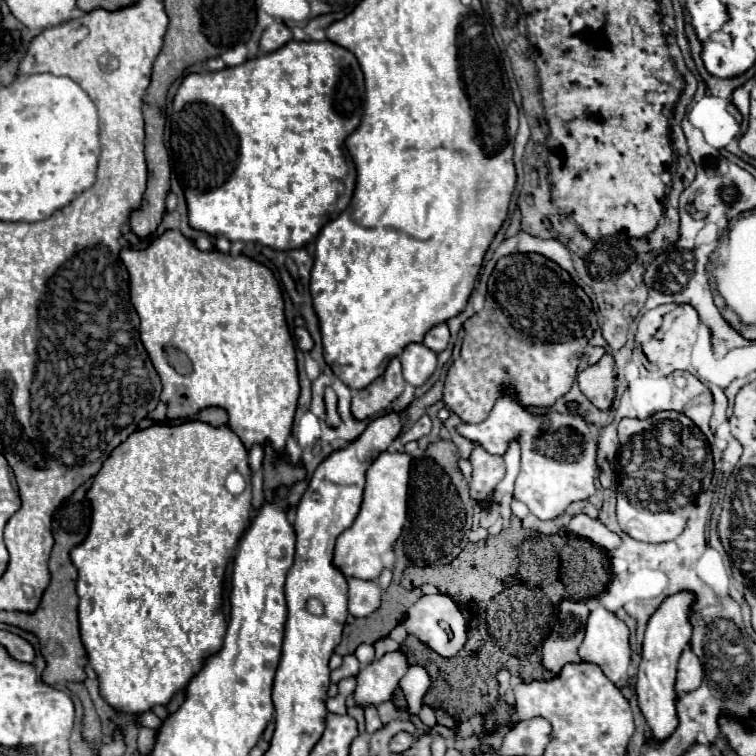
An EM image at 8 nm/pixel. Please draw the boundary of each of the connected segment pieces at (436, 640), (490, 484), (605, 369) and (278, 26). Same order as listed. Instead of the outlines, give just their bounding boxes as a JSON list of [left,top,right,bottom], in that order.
[[402,595,466,657],[470,447,506,507],[578,353,614,409],[260,21,292,53]]

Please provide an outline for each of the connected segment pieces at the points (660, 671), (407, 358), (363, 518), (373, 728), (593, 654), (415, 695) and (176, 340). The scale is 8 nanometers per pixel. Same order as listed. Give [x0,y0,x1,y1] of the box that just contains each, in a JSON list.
[[636,593,694,741],[400,343,436,387],[334,453,410,581],[366,707,382,733],[580,605,630,687],[400,667,428,713],[122,231,300,457]]

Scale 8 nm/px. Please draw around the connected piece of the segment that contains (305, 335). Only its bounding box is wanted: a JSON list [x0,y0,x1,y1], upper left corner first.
[294,327,314,351]

